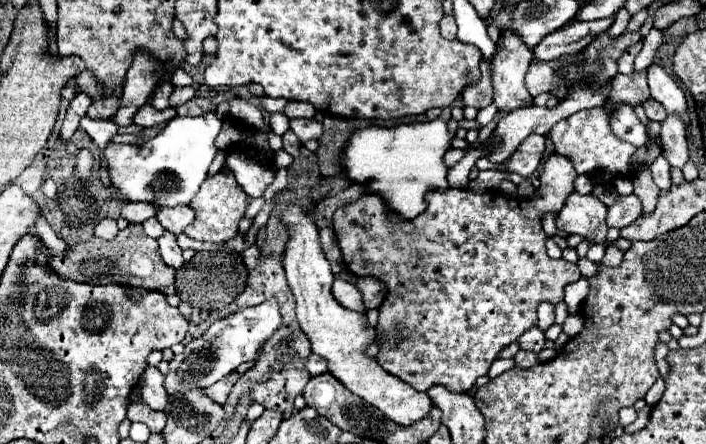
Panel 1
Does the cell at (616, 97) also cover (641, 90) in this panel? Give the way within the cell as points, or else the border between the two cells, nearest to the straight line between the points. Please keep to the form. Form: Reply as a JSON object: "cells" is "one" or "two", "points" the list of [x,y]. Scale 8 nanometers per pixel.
{"cells":"one","points":[[629,92]]}

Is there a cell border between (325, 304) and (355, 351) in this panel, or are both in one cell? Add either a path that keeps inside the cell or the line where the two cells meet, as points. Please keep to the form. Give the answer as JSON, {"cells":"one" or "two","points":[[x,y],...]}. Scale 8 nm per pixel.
{"cells":"one","points":[[340,329]]}

